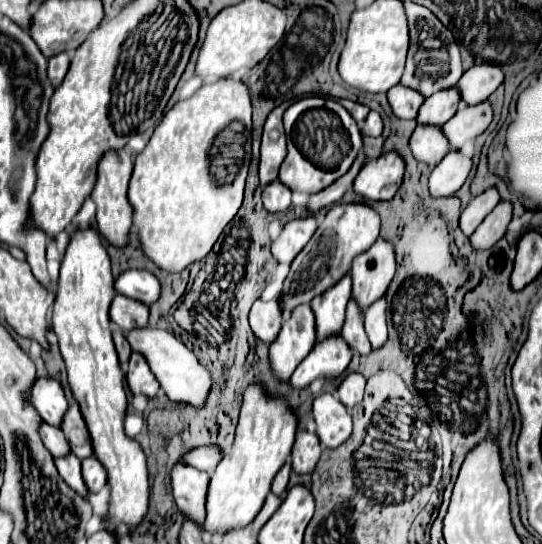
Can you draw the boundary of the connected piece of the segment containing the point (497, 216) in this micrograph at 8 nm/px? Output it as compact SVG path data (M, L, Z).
M501 201L477 227L477 231L471 235L471 245L475 249L489 249L493 247L507 231L513 217L513 203Z

